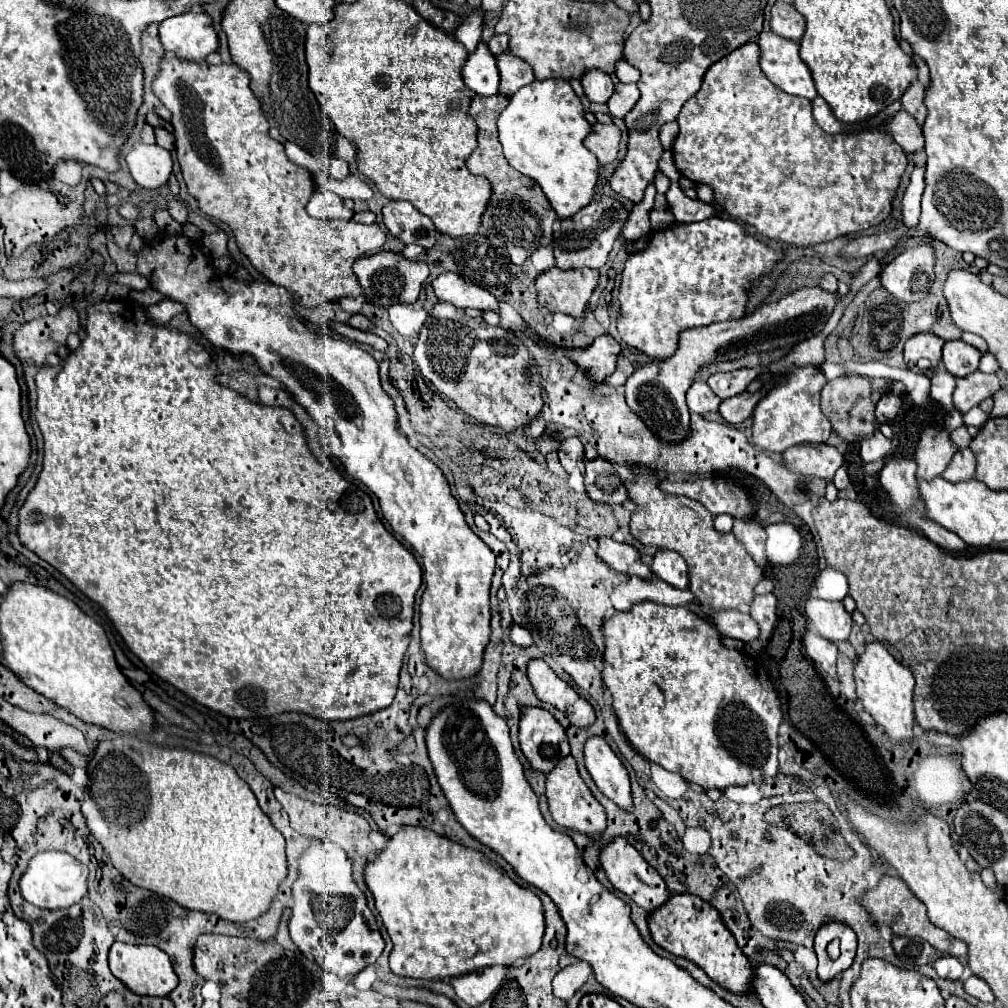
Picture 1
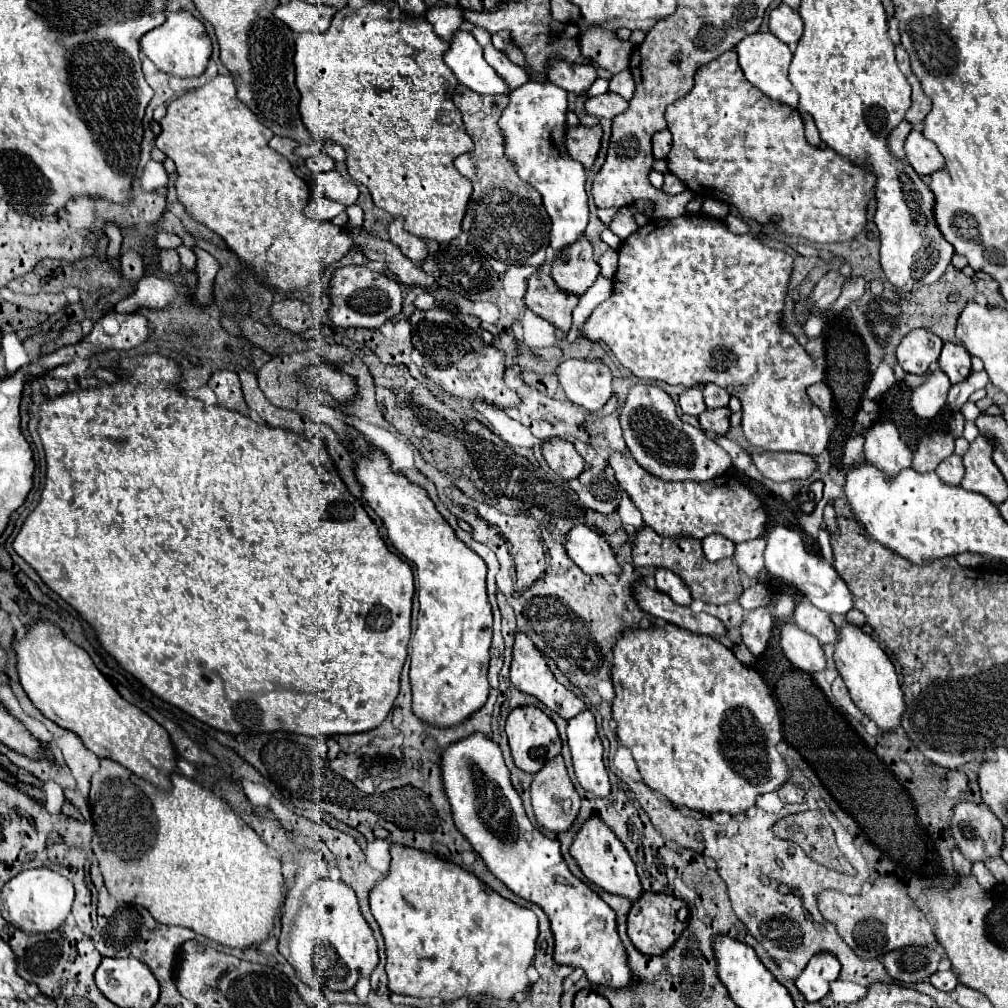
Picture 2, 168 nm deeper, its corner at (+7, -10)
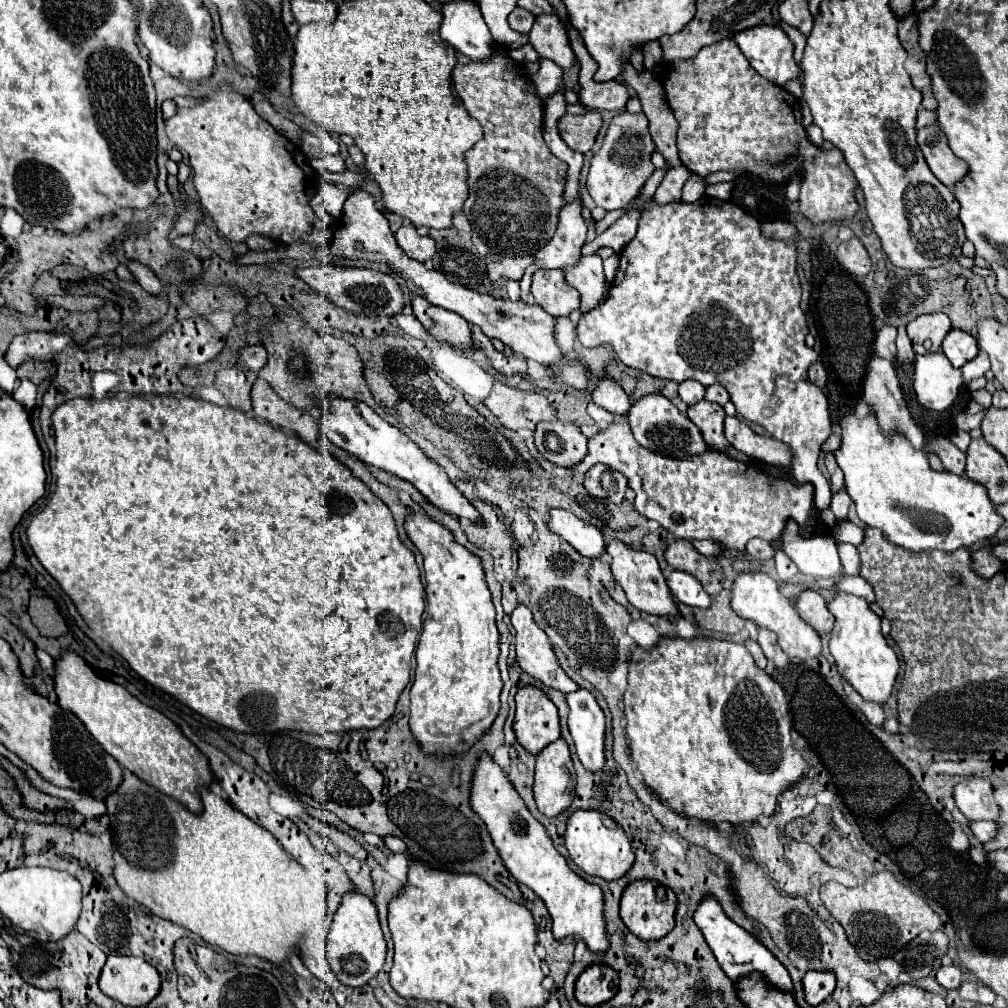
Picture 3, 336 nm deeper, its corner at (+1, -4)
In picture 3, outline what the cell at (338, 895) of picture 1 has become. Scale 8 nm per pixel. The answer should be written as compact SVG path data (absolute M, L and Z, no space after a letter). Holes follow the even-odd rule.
M349 892L349 896L341 898L337 912L333 914L333 922L327 932L327 962L345 986L363 986L367 984L385 964L387 944L383 940L383 932L377 920L377 910L371 904L369 896L361 896L361 892Z

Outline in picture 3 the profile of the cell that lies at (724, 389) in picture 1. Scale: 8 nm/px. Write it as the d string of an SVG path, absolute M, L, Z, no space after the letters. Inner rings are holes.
M713 384L713 386L707 386L707 394L705 394L705 400L709 402L717 402L721 406L725 406L729 402L729 392L719 386L719 384Z

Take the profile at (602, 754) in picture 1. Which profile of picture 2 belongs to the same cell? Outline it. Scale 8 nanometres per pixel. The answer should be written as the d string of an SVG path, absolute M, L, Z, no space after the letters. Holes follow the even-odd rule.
M589 710L579 712L567 722L569 748L577 782L595 796L609 794L609 778L603 766L603 746L597 734L595 718Z

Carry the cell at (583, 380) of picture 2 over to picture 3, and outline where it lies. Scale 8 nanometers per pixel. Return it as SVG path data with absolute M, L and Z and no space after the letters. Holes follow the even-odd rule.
M599 378L595 390L591 390L591 398L597 406L609 410L611 414L627 414L629 412L629 396L625 394L625 390L619 386L617 380L613 378Z

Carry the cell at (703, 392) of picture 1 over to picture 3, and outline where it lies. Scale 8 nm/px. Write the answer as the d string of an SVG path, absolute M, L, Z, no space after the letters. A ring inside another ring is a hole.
M685 380L685 382L679 384L679 398L687 406L701 402L703 396L705 396L705 386L701 382L697 382L697 380Z

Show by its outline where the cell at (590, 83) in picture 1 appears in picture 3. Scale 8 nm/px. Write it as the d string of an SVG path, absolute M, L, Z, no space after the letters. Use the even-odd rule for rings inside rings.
M541 14L529 32L529 44L541 58L555 62L561 70L569 70L575 64L575 54L569 46L565 26L555 14Z

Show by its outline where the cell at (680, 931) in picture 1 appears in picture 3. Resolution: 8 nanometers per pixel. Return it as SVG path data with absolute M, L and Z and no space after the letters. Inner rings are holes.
M637 880L629 884L621 898L621 920L641 940L661 940L673 930L677 898L667 890L667 902L655 902L655 880Z

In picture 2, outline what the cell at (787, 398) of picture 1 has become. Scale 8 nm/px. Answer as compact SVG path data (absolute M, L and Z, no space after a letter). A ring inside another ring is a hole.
M683 214L679 218L661 218L661 220L649 220L643 228L633 232L629 238L623 240L619 248L619 268L613 276L613 294L609 300L599 304L585 326L581 328L581 338L591 340L591 342L605 342L609 350L615 354L621 366L629 368L637 378L641 380L657 380L657 382L667 382L667 384L683 384L691 388L693 384L705 386L709 382L725 388L729 394L741 400L741 426L747 436L747 440L763 450L781 450L781 452L803 452L809 456L819 456L827 449L829 443L829 428L826 416L809 400L807 388L811 384L817 384L823 380L823 368L819 368L809 354L803 350L803 346L795 340L791 332L787 332L781 326L781 316L783 316L783 304L787 296L787 286L791 278L791 266L793 266L793 256L787 252L771 250L765 244L761 244L753 236L737 236L733 234L723 220L709 218L707 214Z

